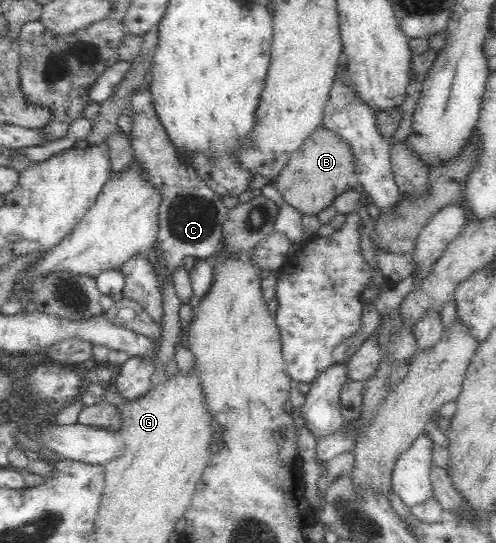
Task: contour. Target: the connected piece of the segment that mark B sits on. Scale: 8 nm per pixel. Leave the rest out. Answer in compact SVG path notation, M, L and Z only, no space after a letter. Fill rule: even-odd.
M319 126L298 151L290 156L289 162L275 177L275 185L283 199L302 215L317 214L329 207L334 199L354 186L354 156L351 147L335 132Z

